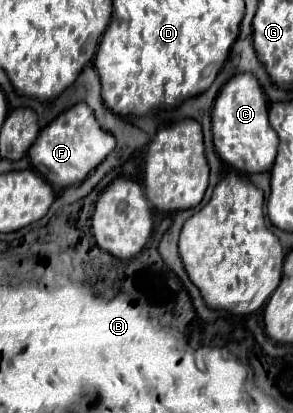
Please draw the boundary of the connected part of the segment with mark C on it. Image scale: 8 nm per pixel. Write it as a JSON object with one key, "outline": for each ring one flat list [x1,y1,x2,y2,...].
{"outline":[[251,73,235,75,219,91,213,105,211,121,213,121,215,151,227,165,247,175,271,169,277,155,277,135,269,127,267,99,263,95,263,89,259,87,259,81]]}

